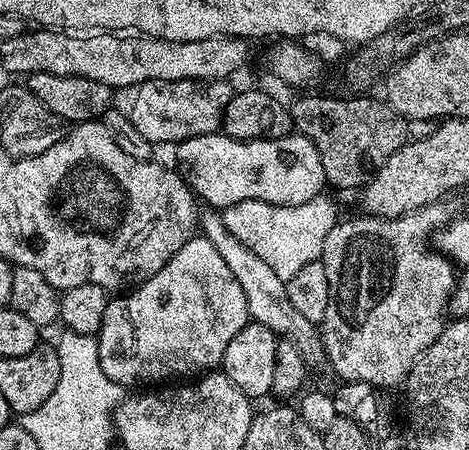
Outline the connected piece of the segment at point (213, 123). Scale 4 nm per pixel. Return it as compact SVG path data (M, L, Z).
M195 79L168 81L167 83L164 81L148 81L141 83L133 92L134 100L130 103L128 114L132 125L136 125L136 129L140 129L140 133L144 133L144 137L148 137L151 145L158 145L158 143L177 145L192 137L213 135L221 128L222 118L228 109L228 101L232 101L232 97L236 93L235 88L230 88L230 85L225 79L214 79L210 83L196 81Z

